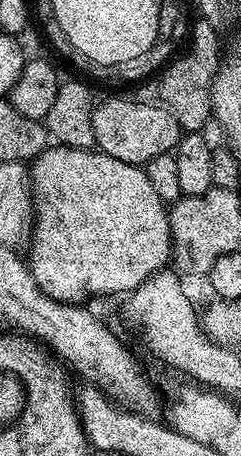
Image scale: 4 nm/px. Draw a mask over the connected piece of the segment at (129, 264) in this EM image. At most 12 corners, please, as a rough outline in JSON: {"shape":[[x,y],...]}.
{"shape":[[50,146],[27,255],[52,300],[128,294],[173,255],[144,167]]}

